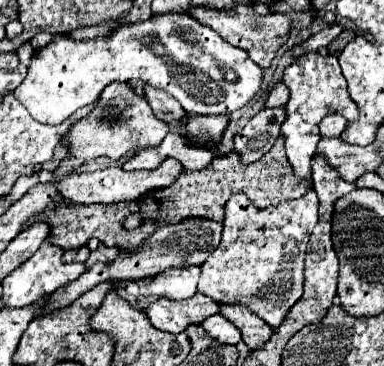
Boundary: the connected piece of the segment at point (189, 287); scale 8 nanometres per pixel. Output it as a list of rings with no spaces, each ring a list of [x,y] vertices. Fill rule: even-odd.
[[[188,266],[184,270],[172,268],[164,274],[158,274],[154,280],[150,280],[150,290],[156,298],[172,298],[172,300],[186,300],[196,294],[200,268]]]

